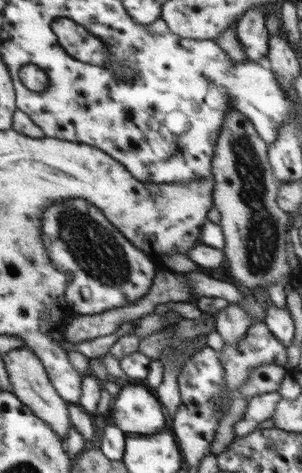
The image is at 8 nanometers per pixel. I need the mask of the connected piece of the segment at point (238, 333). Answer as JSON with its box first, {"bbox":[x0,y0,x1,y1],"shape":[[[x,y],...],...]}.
{"bbox":[216,304,252,344],"shape":[[[230,304],[222,315],[216,318],[217,331],[220,333],[224,344],[238,343],[252,325],[252,317],[245,312],[243,306]]]}

